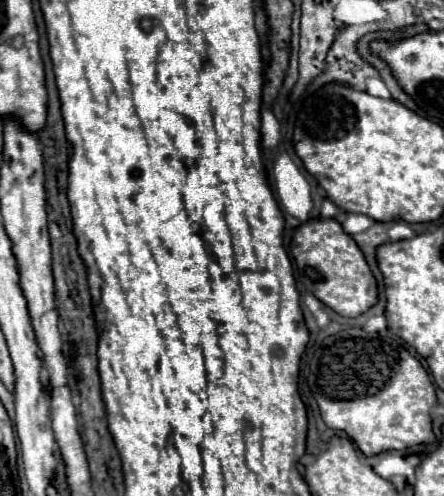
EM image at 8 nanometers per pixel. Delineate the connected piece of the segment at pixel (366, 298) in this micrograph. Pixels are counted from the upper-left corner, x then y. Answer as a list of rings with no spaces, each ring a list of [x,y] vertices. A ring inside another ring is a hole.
[[[310,219],[302,223],[290,243],[304,287],[342,317],[358,317],[378,303],[378,283],[364,253],[336,219]]]

